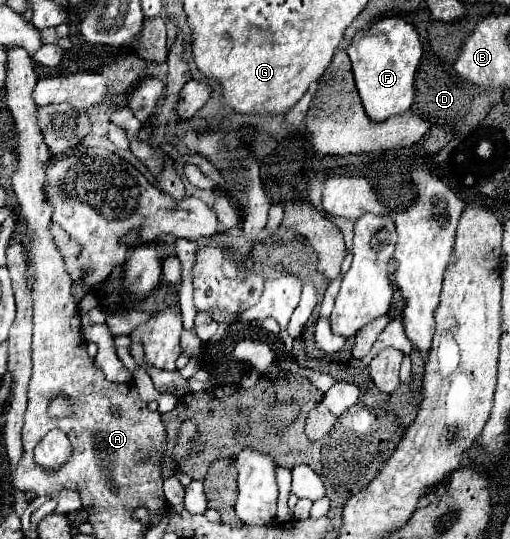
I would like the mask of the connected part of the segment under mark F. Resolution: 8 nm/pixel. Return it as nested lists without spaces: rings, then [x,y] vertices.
[[[398,16],[384,18],[368,32],[358,32],[348,46],[352,72],[364,110],[372,122],[384,122],[404,114],[414,100],[414,76],[422,58],[422,42],[412,24]]]

